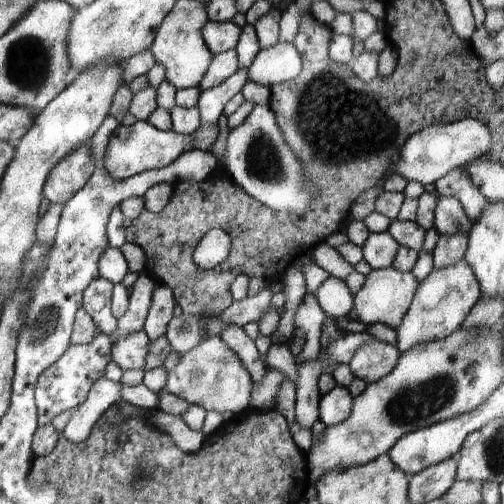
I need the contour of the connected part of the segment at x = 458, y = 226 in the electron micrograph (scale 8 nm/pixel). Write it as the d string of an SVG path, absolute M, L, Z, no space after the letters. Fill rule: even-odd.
M438 196L438 206L435 208L435 228L440 235L454 233L469 234L473 222L467 217L462 204L453 196Z

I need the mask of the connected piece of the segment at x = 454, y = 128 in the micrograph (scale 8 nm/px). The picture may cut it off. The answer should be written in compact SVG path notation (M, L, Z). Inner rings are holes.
M478 118L460 119L447 125L429 125L407 140L399 163L387 171L385 180L394 173L400 173L408 181L420 182L424 187L432 186L448 172L488 154L493 146L494 134L489 130L488 124Z

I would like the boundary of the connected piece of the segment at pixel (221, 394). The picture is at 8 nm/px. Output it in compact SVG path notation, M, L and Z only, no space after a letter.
M206 335L193 351L180 355L181 361L169 373L168 390L191 404L199 404L210 411L246 410L252 394L251 373L222 335Z

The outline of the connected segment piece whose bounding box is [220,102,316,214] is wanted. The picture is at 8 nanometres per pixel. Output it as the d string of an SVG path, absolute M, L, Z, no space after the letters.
M265 102L255 105L246 120L230 131L227 147L220 160L248 196L255 197L275 211L282 213L296 210L297 214L302 214L316 198L311 186L304 188L304 176L300 170L303 165L284 140L275 112Z

